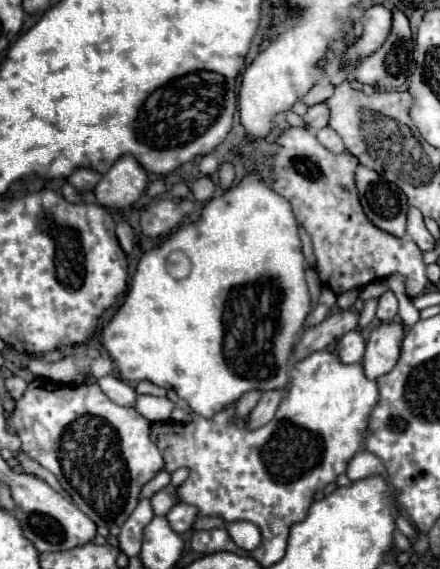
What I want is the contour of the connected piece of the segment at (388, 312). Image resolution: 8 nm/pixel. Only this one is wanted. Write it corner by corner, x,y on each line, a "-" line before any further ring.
385,292
379,298
379,306
377,306
377,318
379,322
391,322
397,316
397,298
393,292

